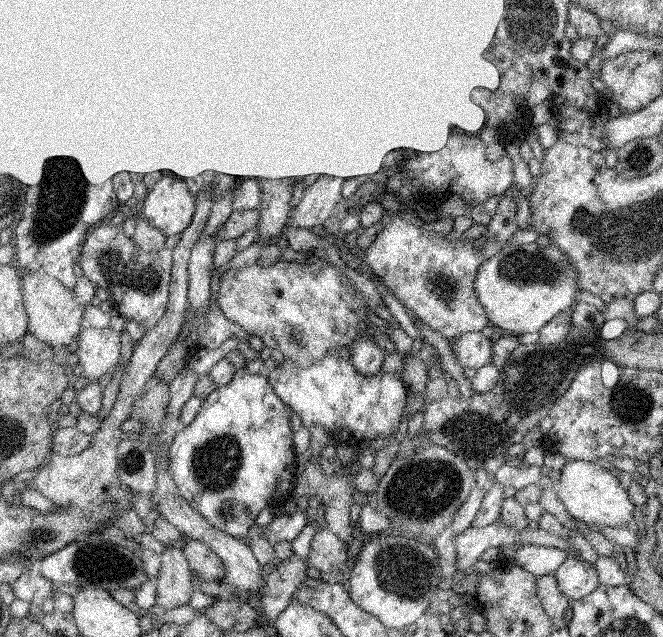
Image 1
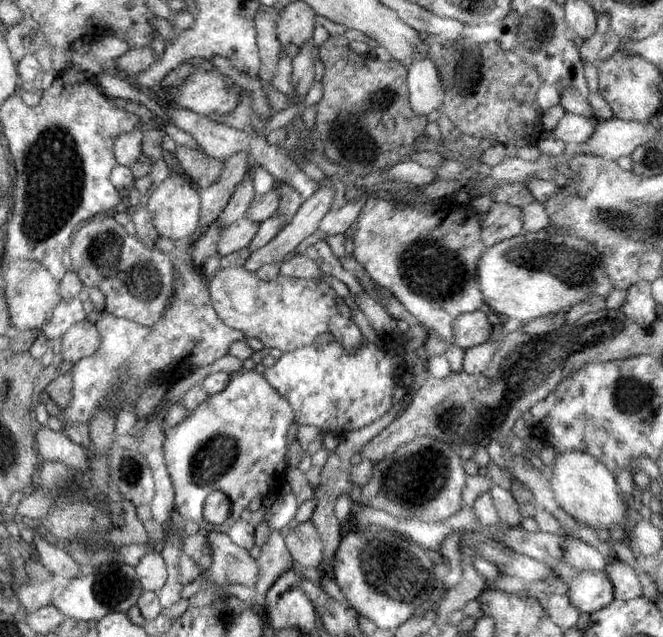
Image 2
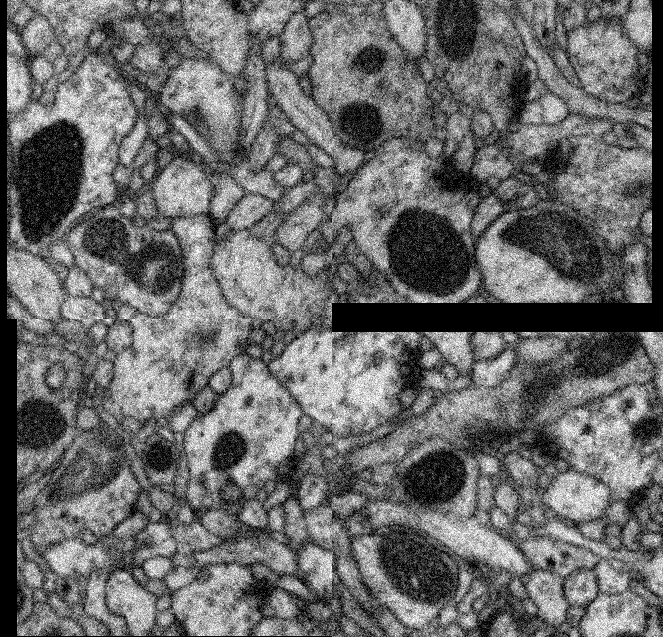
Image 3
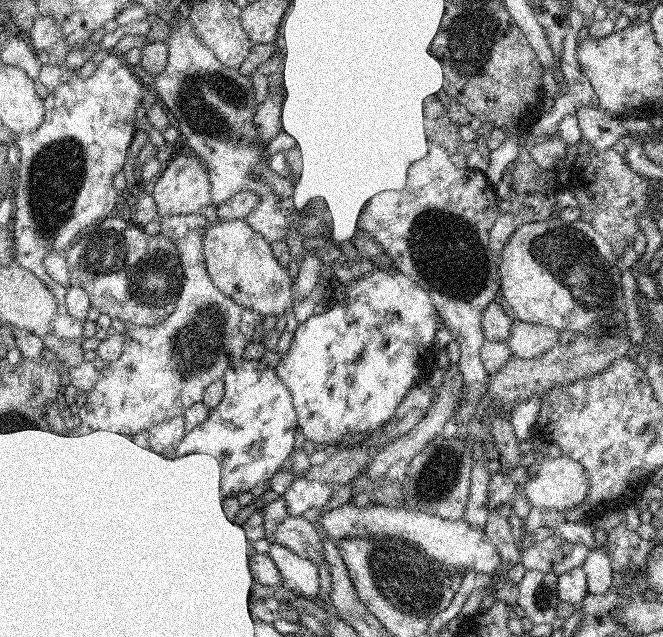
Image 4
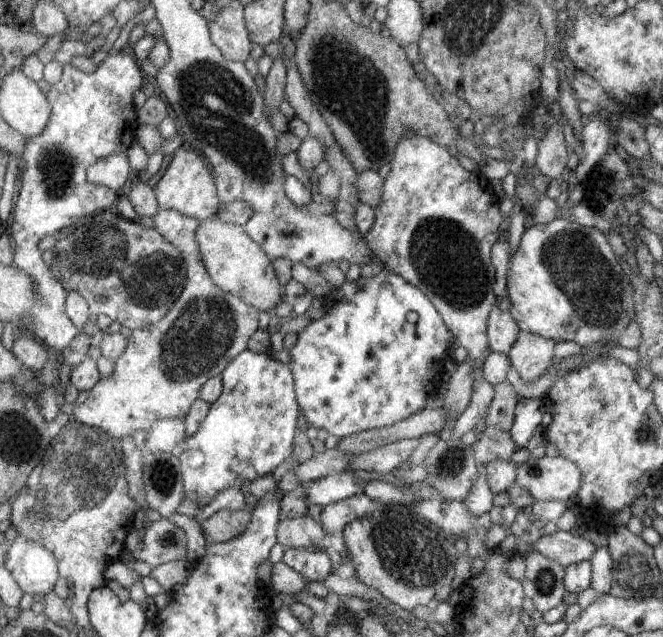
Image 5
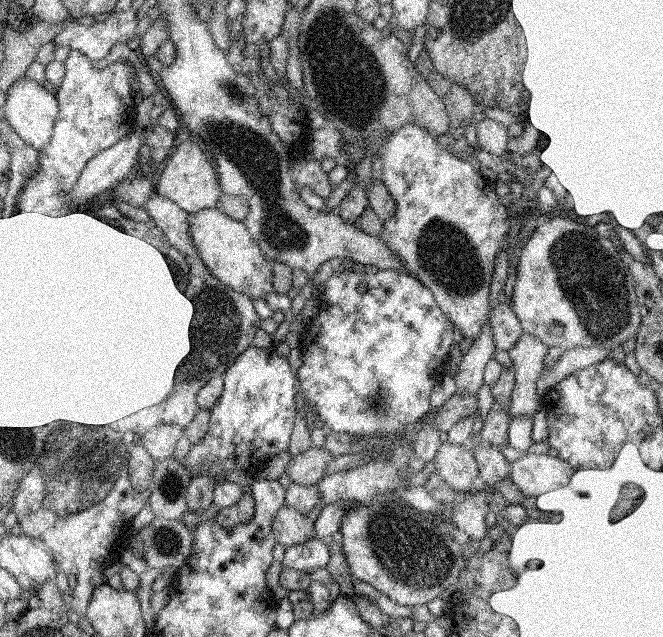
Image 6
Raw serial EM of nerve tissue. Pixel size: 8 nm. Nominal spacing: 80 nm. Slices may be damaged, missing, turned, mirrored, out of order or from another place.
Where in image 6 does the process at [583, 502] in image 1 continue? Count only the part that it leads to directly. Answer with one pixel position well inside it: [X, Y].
[549, 479]

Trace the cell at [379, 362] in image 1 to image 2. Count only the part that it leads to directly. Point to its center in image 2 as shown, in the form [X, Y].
[345, 330]

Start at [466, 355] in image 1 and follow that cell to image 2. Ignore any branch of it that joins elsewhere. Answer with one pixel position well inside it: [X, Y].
[473, 331]

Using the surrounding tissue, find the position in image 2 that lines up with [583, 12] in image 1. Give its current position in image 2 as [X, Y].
[583, 23]

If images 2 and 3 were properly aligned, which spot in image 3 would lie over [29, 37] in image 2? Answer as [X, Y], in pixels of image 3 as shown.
[40, 42]

